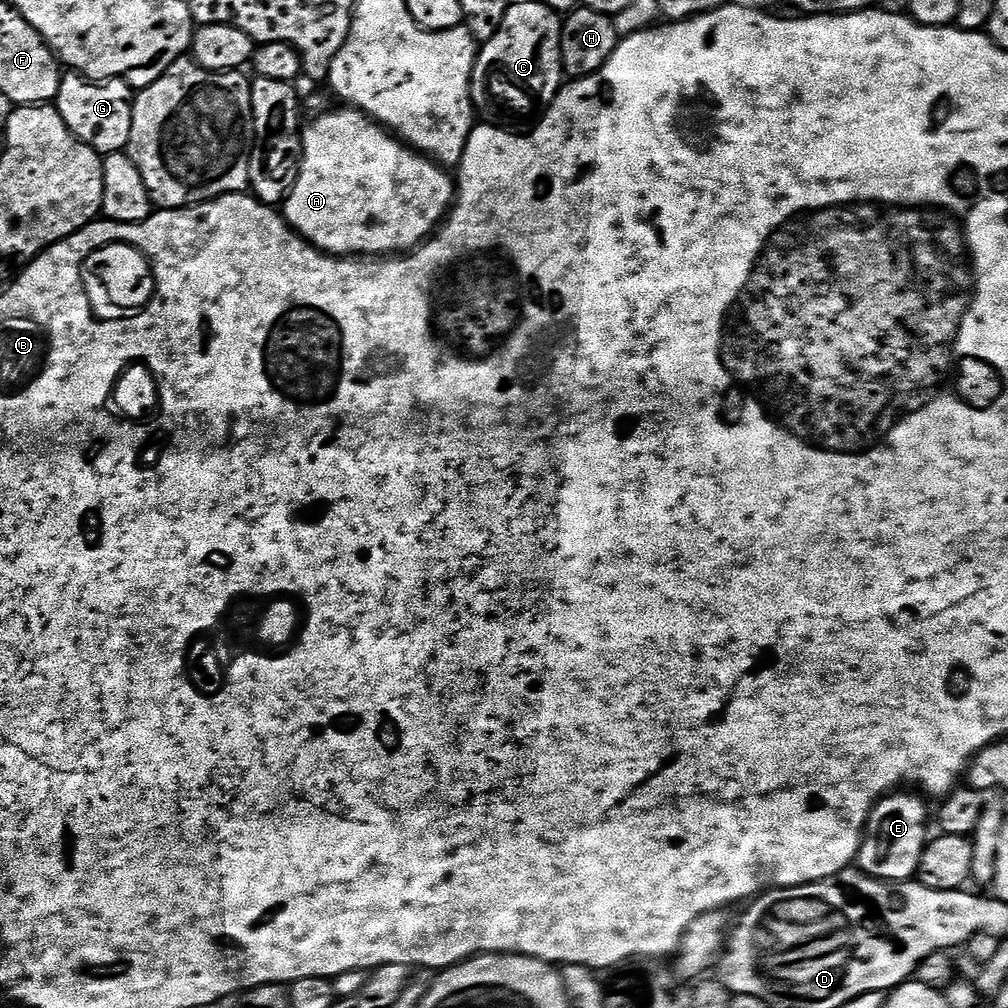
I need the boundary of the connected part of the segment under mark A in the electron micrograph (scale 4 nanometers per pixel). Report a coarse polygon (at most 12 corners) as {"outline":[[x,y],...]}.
{"outline":[[351,106],[303,129],[288,225],[329,256],[408,254],[449,169]]}

